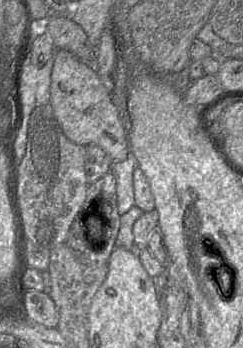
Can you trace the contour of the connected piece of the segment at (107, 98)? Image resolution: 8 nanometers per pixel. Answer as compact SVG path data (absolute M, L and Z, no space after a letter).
M55 49L55 61L51 73L50 104L65 136L73 143L87 146L95 144L102 148L114 162L127 159L129 143L110 93L103 85L97 71L64 49Z

